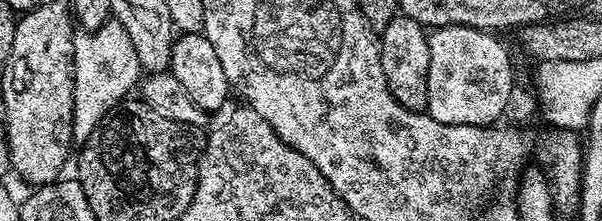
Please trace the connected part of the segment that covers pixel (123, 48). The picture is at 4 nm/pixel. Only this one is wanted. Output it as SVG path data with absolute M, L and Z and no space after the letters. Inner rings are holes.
M108 20L98 30L81 32L73 39L73 141L84 144L95 132L95 128L114 108L134 93L135 87L142 81L143 71L139 58L135 56L135 46L127 36L125 29L115 20Z

